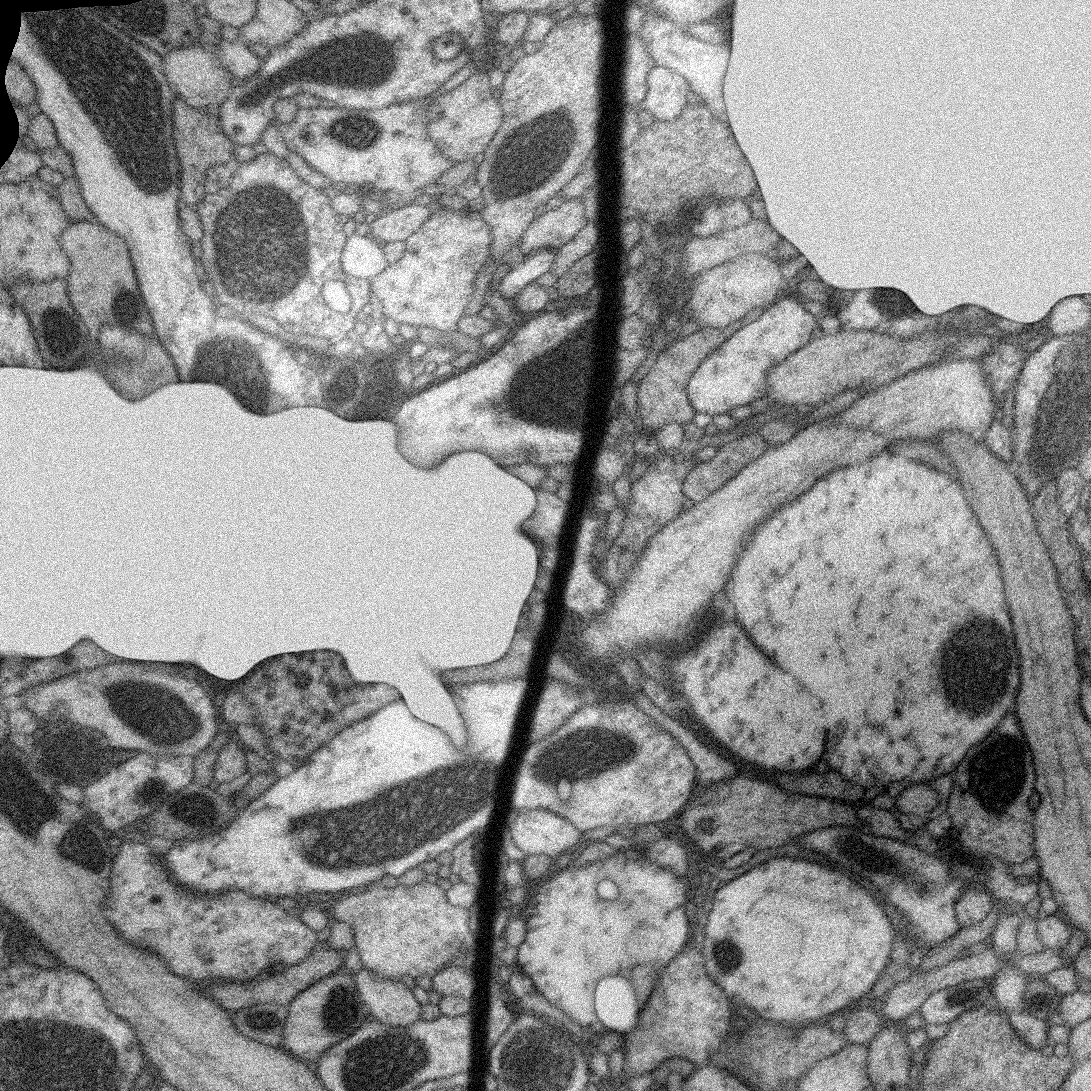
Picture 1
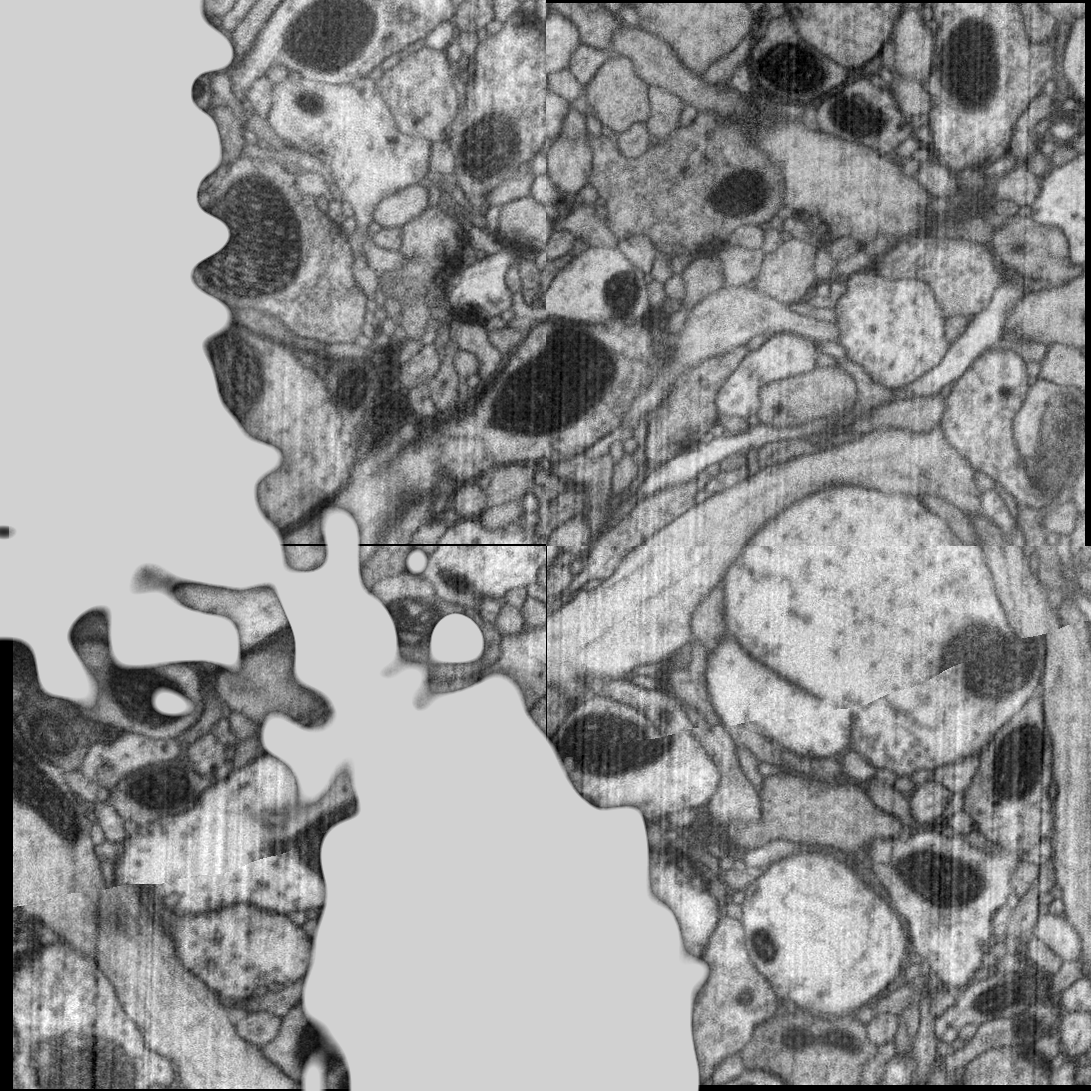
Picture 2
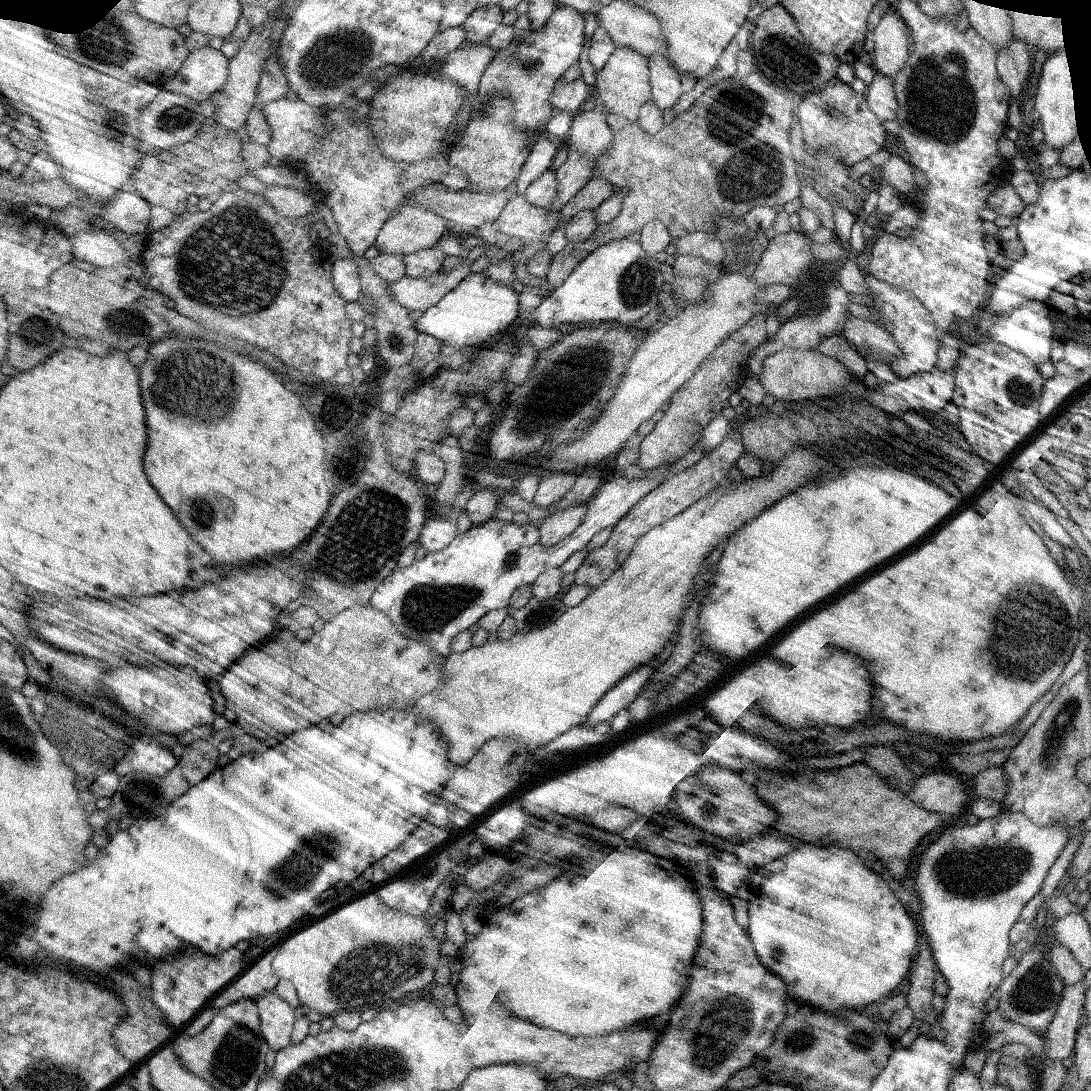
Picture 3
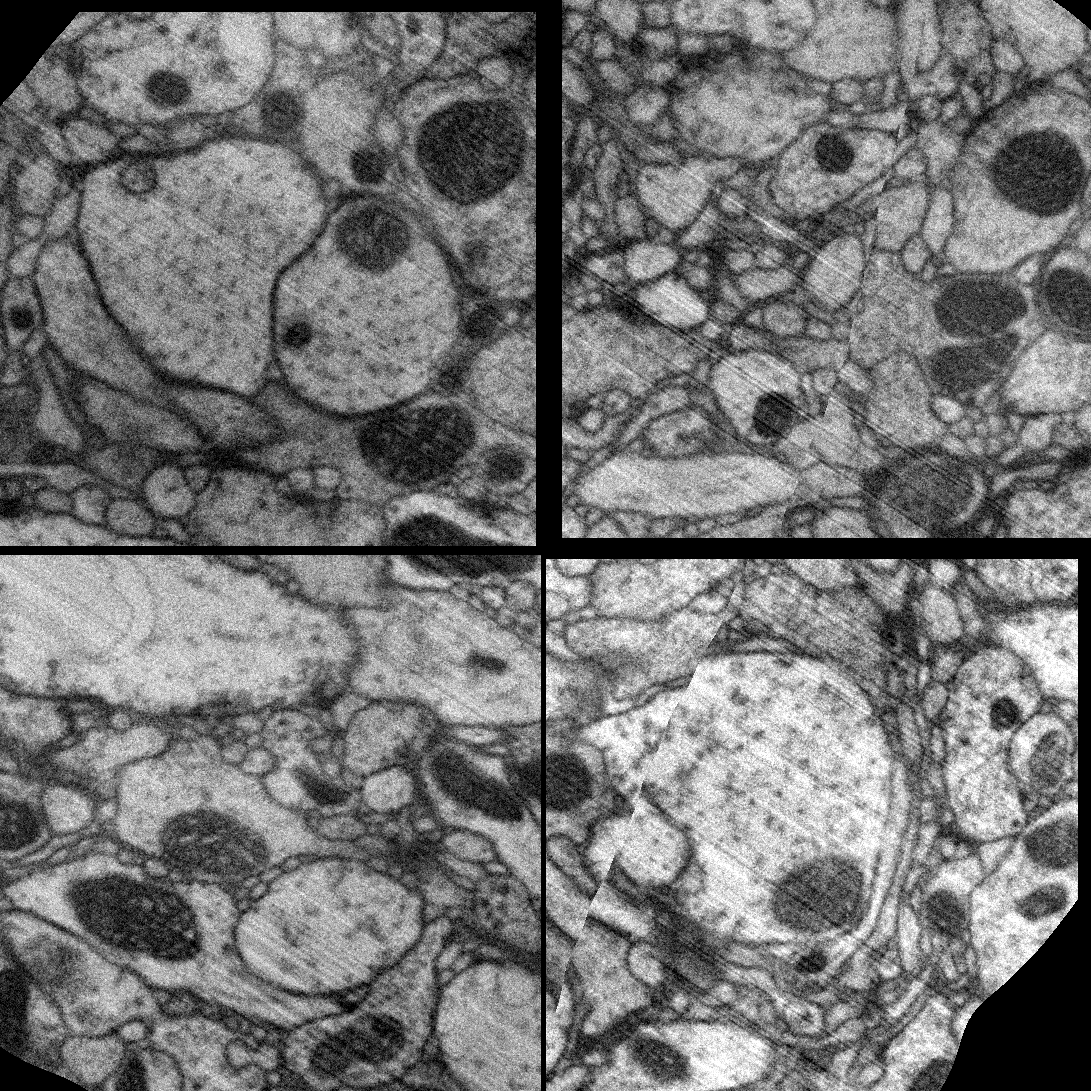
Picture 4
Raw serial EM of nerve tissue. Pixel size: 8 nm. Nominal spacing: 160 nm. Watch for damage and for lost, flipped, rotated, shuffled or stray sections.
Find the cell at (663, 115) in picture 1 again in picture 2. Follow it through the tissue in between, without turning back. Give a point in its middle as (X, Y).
(665, 106)

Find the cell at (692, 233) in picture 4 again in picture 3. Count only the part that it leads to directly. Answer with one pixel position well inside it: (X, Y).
(469, 212)

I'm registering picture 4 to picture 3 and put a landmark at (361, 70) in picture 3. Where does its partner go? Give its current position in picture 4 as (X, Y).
(720, 42)

